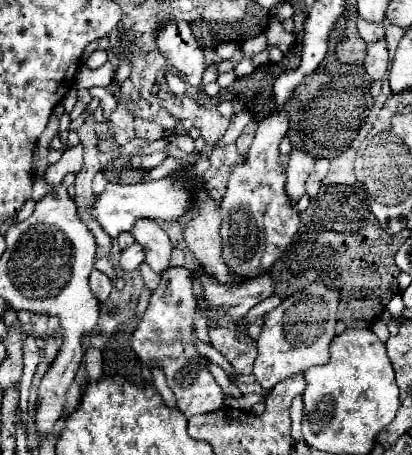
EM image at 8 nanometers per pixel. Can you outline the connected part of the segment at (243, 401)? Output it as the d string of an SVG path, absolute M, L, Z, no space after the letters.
M252 393L252 395L242 395L240 399L224 399L224 403L226 405L230 405L230 407L234 407L234 409L250 409L252 405L256 405L256 403L260 403L260 401L264 401L264 395L258 395L258 393Z

